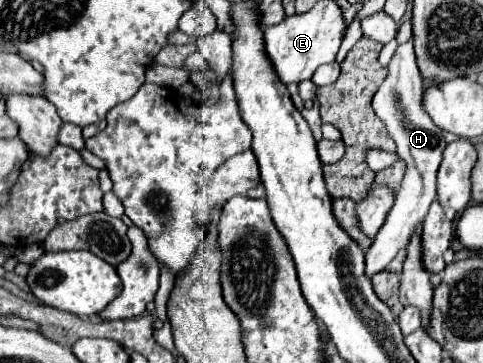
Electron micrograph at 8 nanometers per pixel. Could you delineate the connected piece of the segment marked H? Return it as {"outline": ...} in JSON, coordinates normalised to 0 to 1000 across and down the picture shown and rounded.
{"outline":[[[855,102],[843,118],[822,129],[801,190],[805,190],[805,207],[772,267],[772,300],[781,322],[797,339],[814,388],[822,394],[822,427],[843,449],[843,471],[839,471],[830,521],[822,526],[818,565],[801,592],[797,620],[785,631],[776,664],[756,697],[756,758],[760,763],[772,763],[776,752],[797,747],[801,730],[822,702],[822,691],[847,675],[847,653],[855,647],[855,631],[863,631],[863,620],[880,603],[888,565],[901,548],[901,482],[917,438],[913,433],[917,410],[925,399],[917,361],[892,333],[892,322],[872,295],[876,223],[872,223],[872,196],[863,190]]]}

